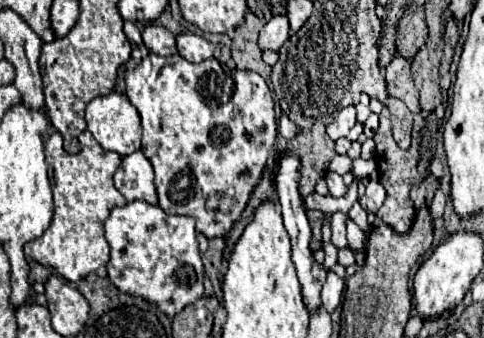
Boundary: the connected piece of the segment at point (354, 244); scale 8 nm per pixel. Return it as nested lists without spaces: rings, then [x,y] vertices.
[[[350,217],[346,219],[346,233],[348,233],[348,245],[350,245],[354,251],[364,249],[364,231],[362,231]]]

